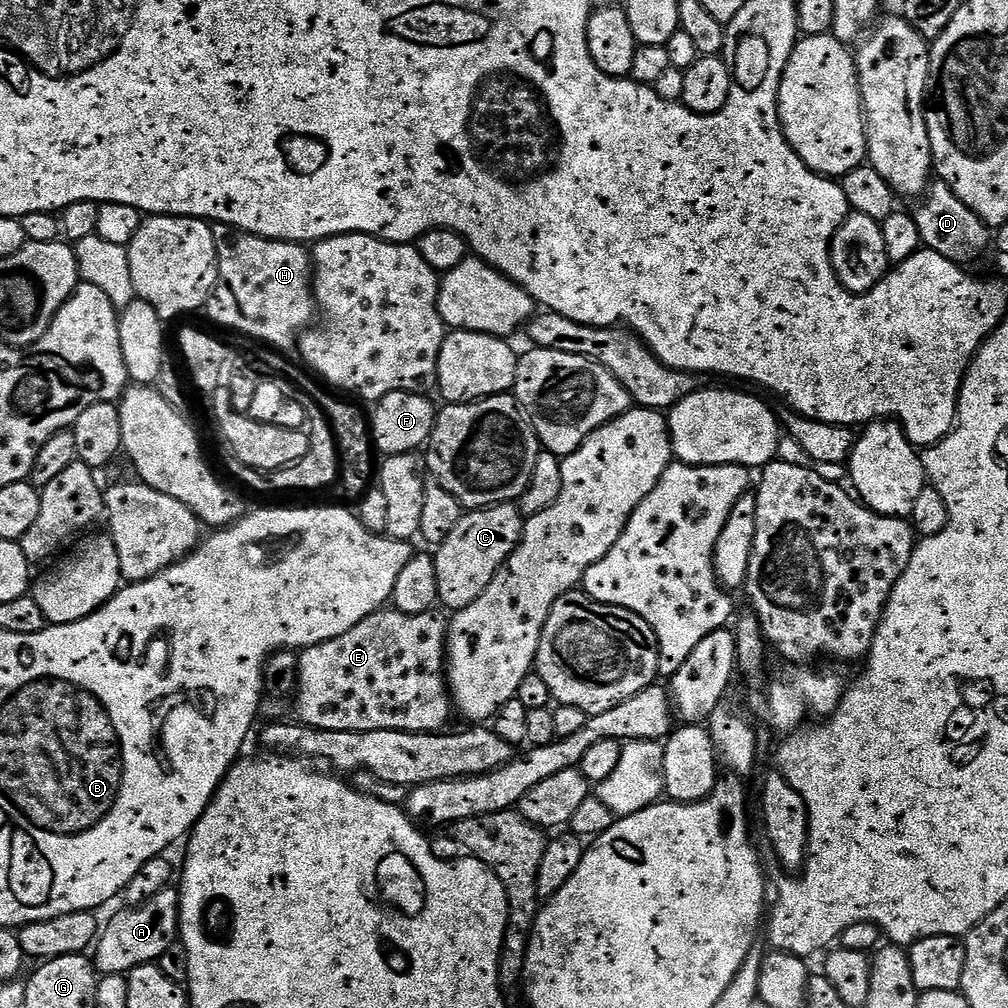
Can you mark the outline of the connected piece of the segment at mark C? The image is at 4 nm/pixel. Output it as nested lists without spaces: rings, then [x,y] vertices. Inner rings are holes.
[[[515,503],[477,508],[465,514],[462,522],[458,522],[458,526],[450,533],[450,538],[439,544],[434,552],[438,570],[439,603],[452,608],[451,610],[459,610],[478,599],[520,544],[524,521],[525,517],[520,515]]]

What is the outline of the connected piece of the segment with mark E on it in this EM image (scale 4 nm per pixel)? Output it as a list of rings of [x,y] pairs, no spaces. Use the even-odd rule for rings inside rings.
[[[381,610],[370,614],[354,630],[346,630],[346,634],[338,634],[338,638],[330,638],[330,642],[315,644],[299,653],[300,669],[294,701],[296,700],[295,719],[310,728],[322,730],[350,730],[351,732],[369,732],[370,730],[402,730],[403,732],[443,732],[449,727],[448,719],[454,716],[454,701],[450,695],[446,679],[446,645],[448,643],[449,621],[436,616],[435,611],[422,614],[402,614],[395,610]]]

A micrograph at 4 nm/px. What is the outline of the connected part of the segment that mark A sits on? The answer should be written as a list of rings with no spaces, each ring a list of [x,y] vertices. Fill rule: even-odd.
[[[169,886],[154,898],[150,898],[148,904],[142,904],[138,908],[125,907],[124,912],[120,912],[113,918],[109,924],[103,925],[98,939],[94,945],[94,963],[97,973],[109,976],[110,974],[125,975],[138,967],[139,964],[155,964],[170,950],[172,944],[177,943],[178,933],[180,931],[180,894],[175,887]]]

